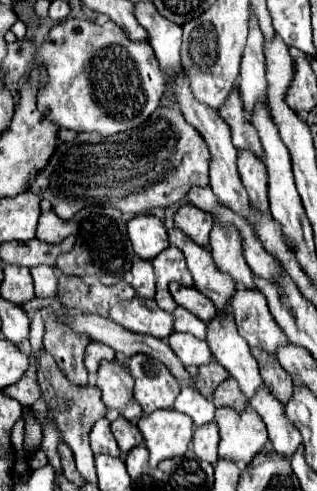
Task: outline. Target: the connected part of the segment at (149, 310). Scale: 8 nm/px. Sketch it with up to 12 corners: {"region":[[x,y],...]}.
{"region":[[140,296],[118,302],[110,318],[132,332],[168,338],[174,316]]}

